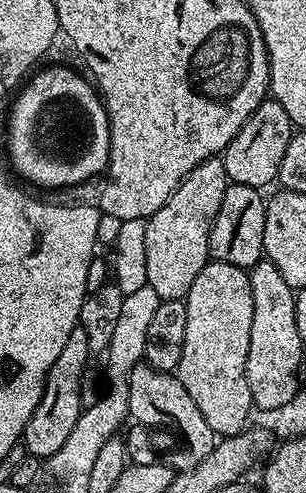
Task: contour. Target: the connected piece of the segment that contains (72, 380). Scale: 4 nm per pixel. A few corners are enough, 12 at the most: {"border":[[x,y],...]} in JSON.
{"border":[[87,331],[67,335],[25,428],[28,456],[67,443],[83,408]]}

